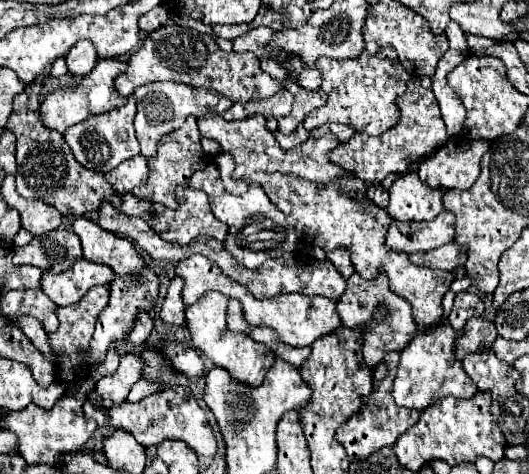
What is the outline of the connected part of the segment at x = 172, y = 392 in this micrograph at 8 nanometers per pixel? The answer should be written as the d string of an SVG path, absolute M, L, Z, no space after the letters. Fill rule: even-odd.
M170 386L162 392L150 394L140 402L122 402L110 409L94 408L92 402L86 398L83 404L86 419L94 419L98 426L112 426L128 430L138 444L142 446L158 446L164 440L182 440L186 442L198 456L212 458L216 452L216 440L204 410L198 406L194 394L186 386Z

